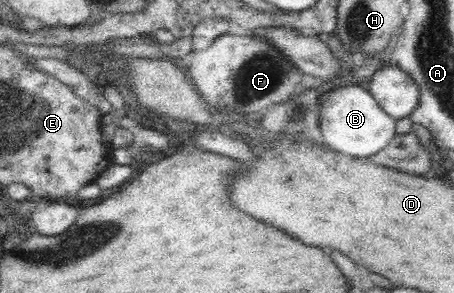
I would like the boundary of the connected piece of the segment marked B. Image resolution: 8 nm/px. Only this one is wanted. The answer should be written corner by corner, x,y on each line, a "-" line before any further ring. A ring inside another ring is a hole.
339,84
329,88
326,95
317,96
319,114
317,121
325,139
333,151
357,159
368,159
379,153
396,136
393,119
373,97
370,91
356,84

